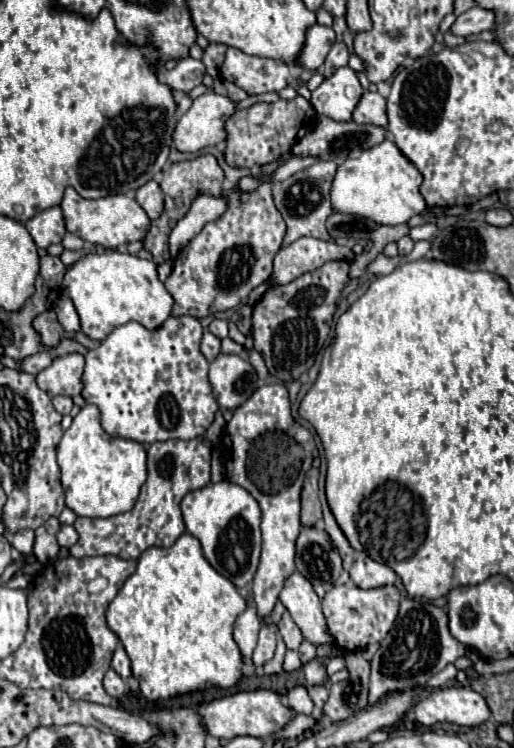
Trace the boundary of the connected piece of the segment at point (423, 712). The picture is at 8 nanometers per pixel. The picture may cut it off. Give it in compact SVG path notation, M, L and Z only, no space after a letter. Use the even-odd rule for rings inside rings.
M452 681L448 687L440 688L428 699L418 701L414 707L416 721L424 727L430 727L440 721L476 727L488 721L490 709L482 695L468 686L455 686Z

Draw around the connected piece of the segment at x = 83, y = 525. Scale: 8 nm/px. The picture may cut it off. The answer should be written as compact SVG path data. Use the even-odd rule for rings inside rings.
M198 437L192 441L168 439L148 445L148 479L140 489L140 497L134 507L126 513L112 515L106 519L88 519L78 517L74 529L80 539L70 547L70 555L116 555L120 559L138 559L148 547L168 547L178 535L186 531L180 501L196 489L202 489L210 483L210 457L212 445L208 439Z

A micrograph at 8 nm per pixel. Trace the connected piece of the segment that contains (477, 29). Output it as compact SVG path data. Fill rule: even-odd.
M472 7L466 13L458 15L456 23L452 25L452 33L454 35L478 35L482 31L490 31L496 25L496 11L492 9L484 9L484 7Z

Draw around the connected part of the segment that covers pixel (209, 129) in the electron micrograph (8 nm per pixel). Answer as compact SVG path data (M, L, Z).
M214 91L194 99L192 107L180 117L174 145L180 151L196 153L226 139L226 121L236 113L236 103Z

